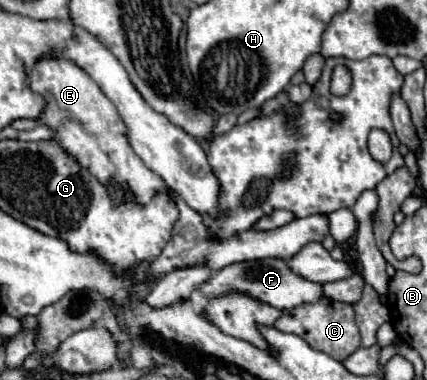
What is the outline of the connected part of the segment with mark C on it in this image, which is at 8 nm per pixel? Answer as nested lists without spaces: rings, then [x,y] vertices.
[[[321,298],[321,302],[297,306],[293,310],[283,310],[283,316],[275,322],[275,328],[303,338],[313,350],[329,354],[331,358],[339,362],[343,362],[347,356],[351,356],[361,346],[361,336],[355,324],[353,306],[343,304],[343,302],[333,302],[329,298]]]

